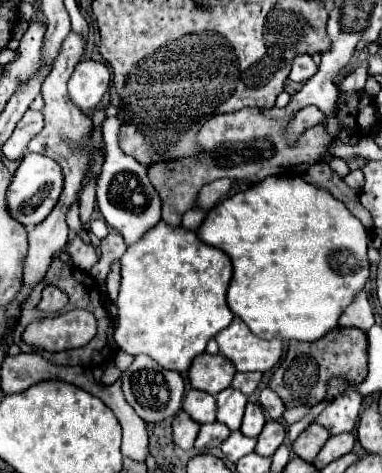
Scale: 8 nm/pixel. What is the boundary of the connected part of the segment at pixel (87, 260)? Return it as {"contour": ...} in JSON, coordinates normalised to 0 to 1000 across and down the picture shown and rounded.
{"contour":[[[194,501],[194,510],[178,514],[173,535],[178,535],[188,560],[199,560],[204,569],[220,569],[220,573],[241,569],[259,552],[249,524],[238,516],[220,514],[209,501]]]}

